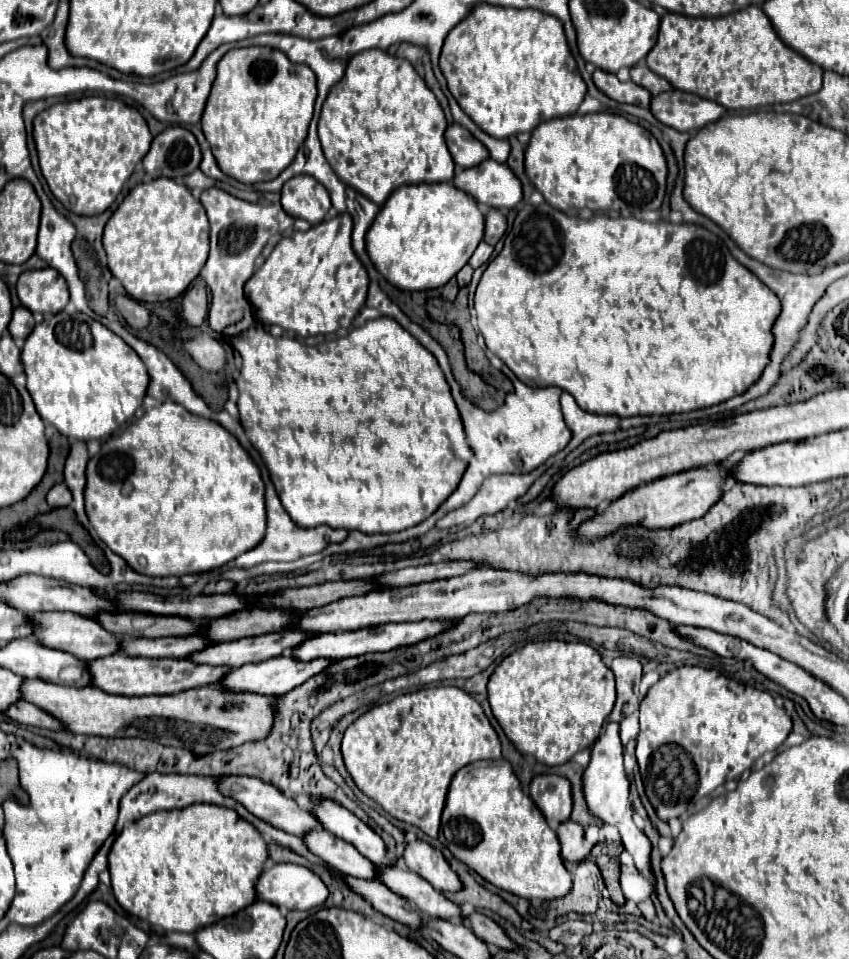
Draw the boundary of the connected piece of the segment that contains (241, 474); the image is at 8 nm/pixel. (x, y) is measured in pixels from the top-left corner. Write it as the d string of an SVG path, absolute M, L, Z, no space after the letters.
M167 400L155 408L145 410L145 414L141 418L133 420L131 426L123 434L103 442L101 450L93 458L89 458L87 486L85 486L85 512L87 512L91 526L99 534L99 538L113 552L117 552L129 564L129 568L133 568L135 572L147 574L147 576L185 576L185 574L197 574L197 572L207 572L207 570L219 568L225 562L237 558L239 554L255 548L261 542L261 538L265 536L265 524L267 524L263 494L265 494L265 486L263 486L259 468L251 460L251 456L241 448L241 444L235 440L235 436L231 436L221 424L201 418L201 416L195 416L195 414L189 414L183 406Z

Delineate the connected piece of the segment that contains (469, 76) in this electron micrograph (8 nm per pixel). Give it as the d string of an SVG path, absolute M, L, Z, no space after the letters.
M477 4L447 34L439 66L461 110L493 138L531 132L541 122L575 114L587 94L561 22L539 10Z

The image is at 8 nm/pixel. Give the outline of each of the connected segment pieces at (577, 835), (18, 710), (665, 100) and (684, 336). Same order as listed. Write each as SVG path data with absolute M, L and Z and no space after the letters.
M567 820L567 822L561 822L555 832L561 842L561 856L565 860L579 862L589 854L589 850L583 848L583 826L581 824Z
M25 700L15 702L15 706L7 708L3 714L5 714L5 716L9 716L11 720L19 722L19 724L39 726L39 728L49 728L49 730L61 730L59 722L57 722L51 714L47 714L47 712L39 710L37 706L29 704L29 702L25 702Z
M669 90L655 96L649 110L659 122L679 132L695 132L707 122L717 122L725 114L725 108L717 102L679 90Z
M547 202L537 206L523 206L511 230L505 236L503 250L495 260L489 262L483 272L479 286L475 290L475 310L477 326L485 338L485 346L499 356L509 370L523 380L527 386L557 386L571 392L579 408L591 410L591 414L615 414L623 416L643 416L643 414L673 414L691 412L725 402L733 396L743 394L763 372L769 362L769 350L773 344L771 326L781 310L779 298L763 286L763 282L747 272L745 266L735 262L723 240L719 240L709 230L695 224L671 224L671 222L643 222L637 218L607 218L593 216L591 220L581 220L577 216L567 216L557 212Z

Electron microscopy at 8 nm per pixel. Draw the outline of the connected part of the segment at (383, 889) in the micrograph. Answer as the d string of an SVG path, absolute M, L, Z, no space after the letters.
M339 872L339 878L351 892L355 892L365 902L369 902L377 912L409 926L421 926L421 916L407 904L407 900L387 890L387 886L383 886L381 882L367 882L361 878L351 878L341 872Z

